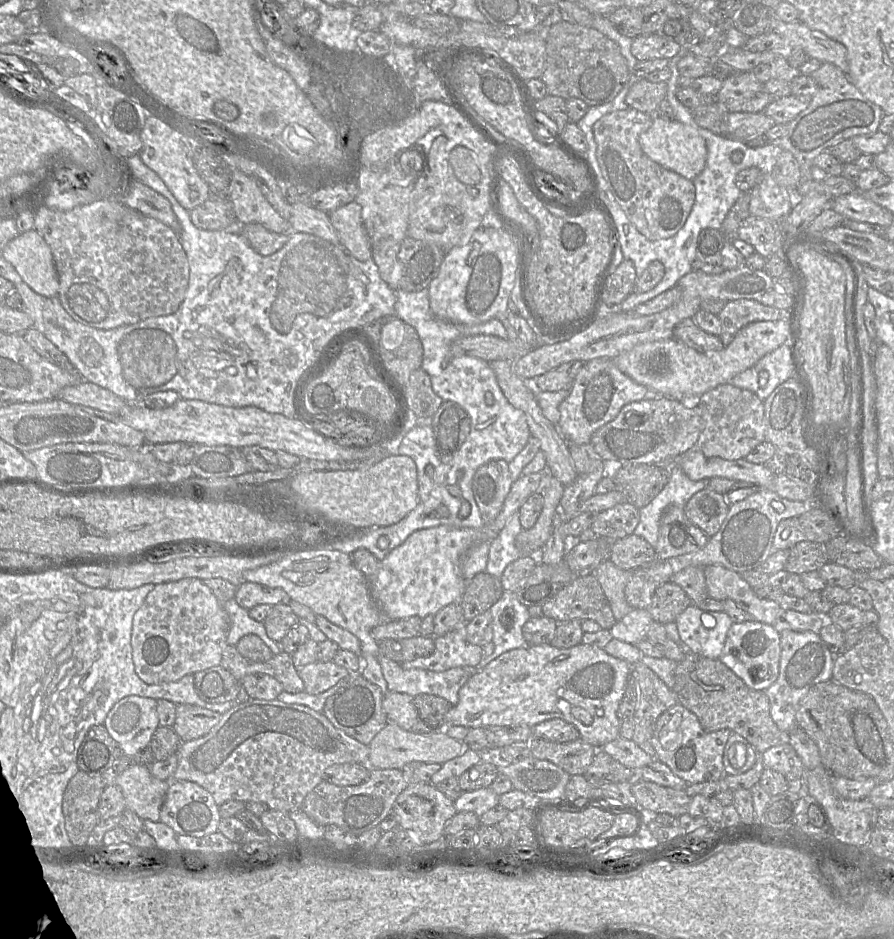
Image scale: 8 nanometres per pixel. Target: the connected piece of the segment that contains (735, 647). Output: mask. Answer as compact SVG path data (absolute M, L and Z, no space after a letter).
M754 620L733 623L719 660L751 690L765 692L779 675L780 634L771 626Z

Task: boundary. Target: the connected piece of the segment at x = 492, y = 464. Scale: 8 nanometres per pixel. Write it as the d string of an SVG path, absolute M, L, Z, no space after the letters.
M492 460L477 469L472 480L472 492L484 524L495 520L513 484L509 463Z

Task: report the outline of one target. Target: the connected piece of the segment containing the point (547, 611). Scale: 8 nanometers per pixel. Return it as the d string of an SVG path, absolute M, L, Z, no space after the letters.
M594 574L579 576L542 606L542 615L558 623L592 620L603 630L617 622Z

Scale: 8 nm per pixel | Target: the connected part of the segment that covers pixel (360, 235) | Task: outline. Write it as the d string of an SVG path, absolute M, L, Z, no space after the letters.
M355 201L329 213L341 246L359 261L372 259L370 239L361 218L361 206Z

